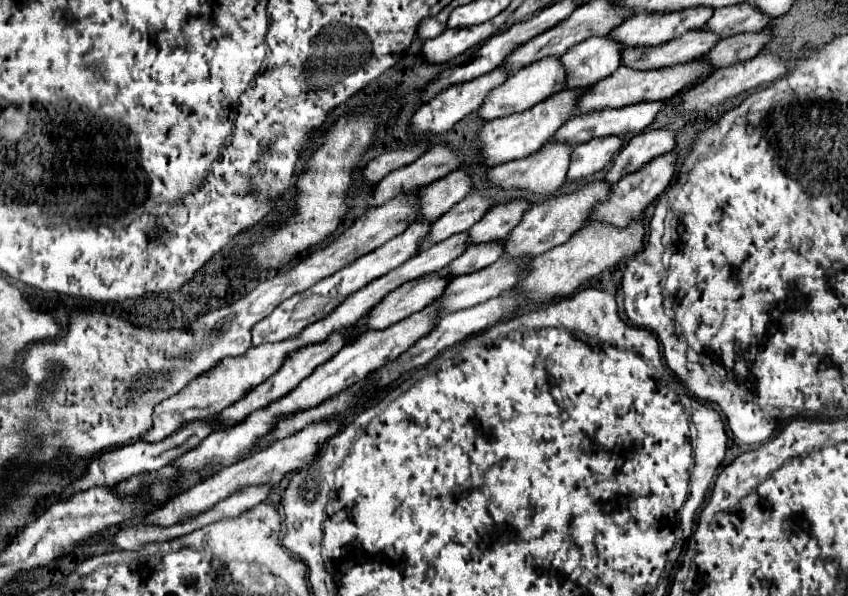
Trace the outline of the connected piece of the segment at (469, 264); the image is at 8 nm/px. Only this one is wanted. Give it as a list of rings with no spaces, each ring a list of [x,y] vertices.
[[[503,240],[471,244],[457,260],[453,260],[447,266],[447,272],[451,278],[469,274],[469,272],[475,272],[475,270],[481,270],[481,268],[493,264],[501,256],[503,256]]]

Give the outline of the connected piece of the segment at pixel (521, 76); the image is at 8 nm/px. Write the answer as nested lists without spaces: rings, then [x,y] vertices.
[[[547,56],[543,60],[537,60],[525,68],[521,68],[517,74],[509,76],[507,84],[501,84],[499,88],[495,88],[495,92],[491,92],[485,100],[485,104],[477,110],[477,114],[485,120],[493,120],[493,118],[501,118],[501,116],[511,116],[517,112],[523,112],[539,102],[543,102],[545,98],[561,92],[567,86],[567,72],[565,66],[559,64],[561,58],[559,56]]]

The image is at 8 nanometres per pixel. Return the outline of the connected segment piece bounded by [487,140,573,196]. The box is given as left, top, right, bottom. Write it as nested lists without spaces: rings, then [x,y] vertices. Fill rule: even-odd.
[[[549,142],[545,146],[541,146],[537,152],[525,156],[525,158],[519,158],[519,160],[511,160],[507,164],[499,164],[495,168],[491,168],[487,172],[487,178],[501,186],[501,188],[523,188],[523,190],[531,190],[539,196],[551,196],[551,194],[557,194],[561,184],[565,182],[565,176],[567,176],[567,168],[569,168],[569,156],[571,156],[571,144],[567,142]]]

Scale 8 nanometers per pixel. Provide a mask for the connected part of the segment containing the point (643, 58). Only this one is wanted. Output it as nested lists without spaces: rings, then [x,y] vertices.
[[[695,28],[655,48],[647,48],[647,46],[625,48],[623,66],[635,70],[651,70],[651,68],[665,68],[671,64],[695,60],[697,56],[699,58],[705,56],[719,40],[721,38],[715,32],[709,32],[705,28]]]

